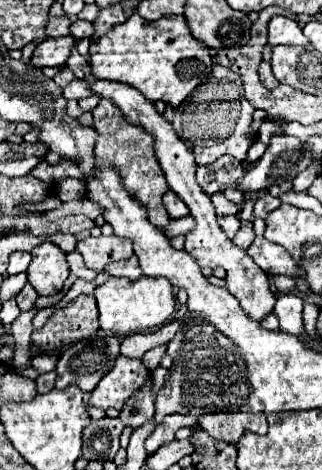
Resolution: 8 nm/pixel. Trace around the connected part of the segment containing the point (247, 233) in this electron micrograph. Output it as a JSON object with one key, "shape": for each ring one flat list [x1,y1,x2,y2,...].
{"shape":[[244,220,244,222,240,222,240,230,238,230,238,234,232,238,232,242,234,242,238,248,242,248,242,250,248,250,248,246,252,244,252,240,254,240,252,222,250,222,250,220]]}

